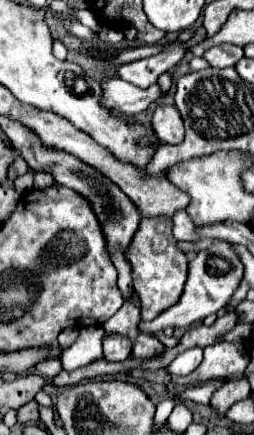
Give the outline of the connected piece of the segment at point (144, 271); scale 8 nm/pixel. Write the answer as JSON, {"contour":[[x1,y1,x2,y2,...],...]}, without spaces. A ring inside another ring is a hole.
{"contour":[[168,215,142,219,140,227,128,245,128,261,132,263,132,279,136,291,142,299,142,321,156,319,162,311,178,303,184,283,186,283,186,255,176,247,176,239,172,235,172,219]]}

